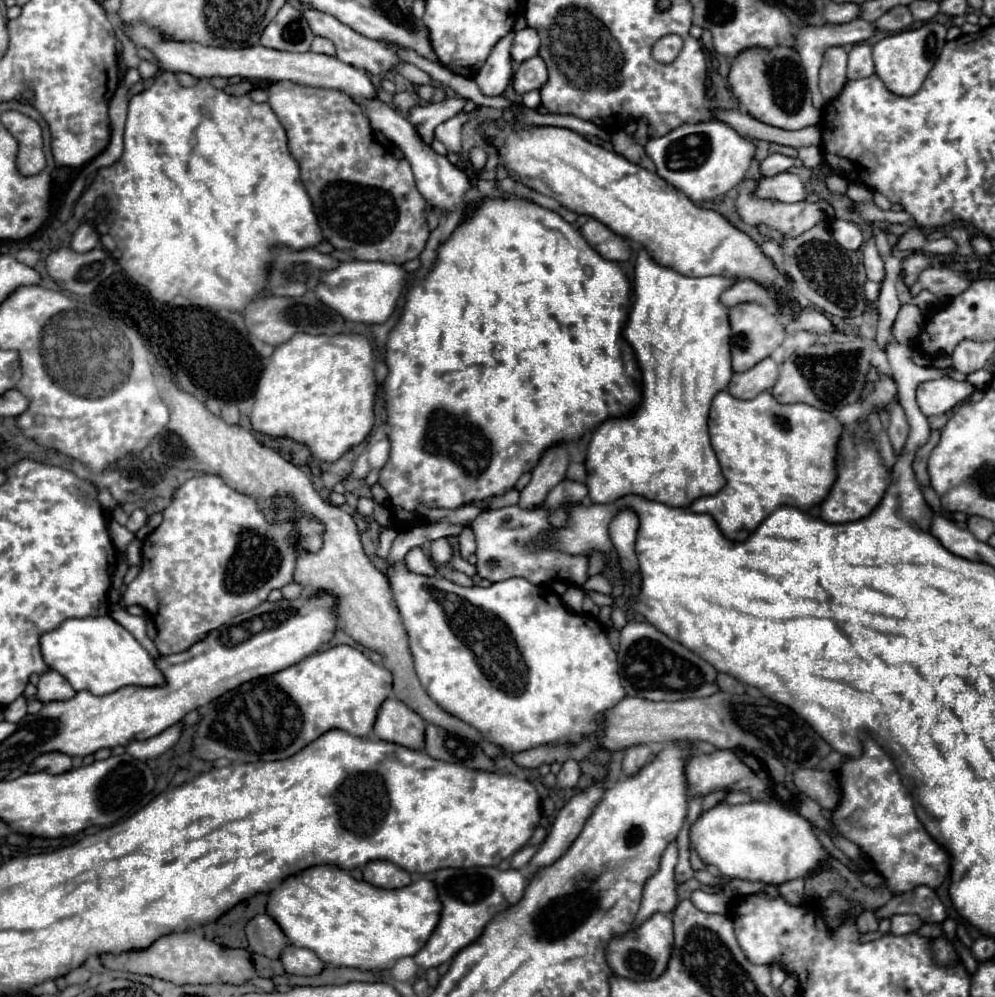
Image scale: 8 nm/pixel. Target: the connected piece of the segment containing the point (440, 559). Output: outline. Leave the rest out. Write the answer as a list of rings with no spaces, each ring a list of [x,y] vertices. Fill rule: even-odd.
[[[438,538],[430,544],[430,554],[436,564],[444,564],[444,538]]]

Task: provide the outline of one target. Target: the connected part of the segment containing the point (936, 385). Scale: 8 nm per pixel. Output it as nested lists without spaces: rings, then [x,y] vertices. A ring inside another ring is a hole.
[[[938,378],[930,382],[922,382],[916,392],[916,400],[920,410],[926,416],[940,416],[966,402],[974,394],[974,386],[970,382],[956,382],[950,378]]]

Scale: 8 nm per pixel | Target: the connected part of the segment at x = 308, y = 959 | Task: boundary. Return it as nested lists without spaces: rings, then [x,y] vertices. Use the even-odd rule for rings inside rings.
[[[288,946],[284,950],[282,964],[288,974],[298,974],[298,976],[316,976],[326,968],[326,964],[312,950],[302,950],[294,946]]]

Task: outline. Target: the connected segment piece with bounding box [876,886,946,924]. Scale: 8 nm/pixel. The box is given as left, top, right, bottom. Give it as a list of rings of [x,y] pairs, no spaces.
[[[918,886],[910,894],[894,896],[886,906],[876,910],[878,920],[884,920],[892,914],[914,914],[924,924],[942,924],[946,918],[946,910],[938,896],[928,886]]]

